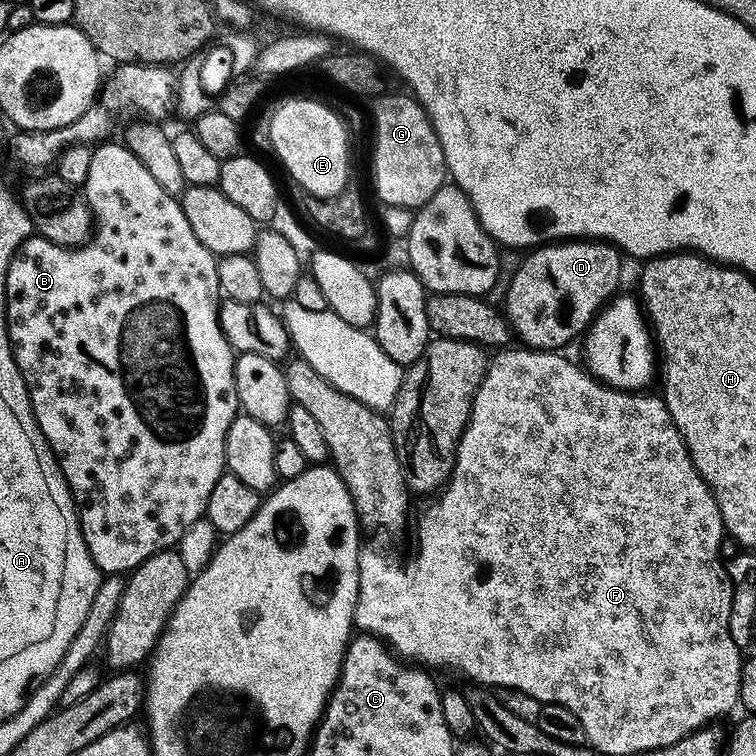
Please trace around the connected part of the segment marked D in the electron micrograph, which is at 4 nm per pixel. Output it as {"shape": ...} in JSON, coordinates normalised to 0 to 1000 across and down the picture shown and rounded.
{"shape":[[[750,317],[750,319],[731,319],[722,320],[712,327],[702,329],[693,340],[687,352],[677,373],[675,373],[675,381],[672,381],[669,398],[667,401],[667,417],[679,439],[679,443],[689,456],[700,460],[704,464],[739,464],[745,462],[743,458],[749,456],[754,450],[766,446],[767,440],[771,440],[779,429],[783,427],[784,419],[788,414],[816,390],[817,382],[815,381],[820,376],[820,364],[825,360],[825,348],[828,348],[827,340],[823,337],[819,328],[813,323],[804,323],[800,317]]]}

